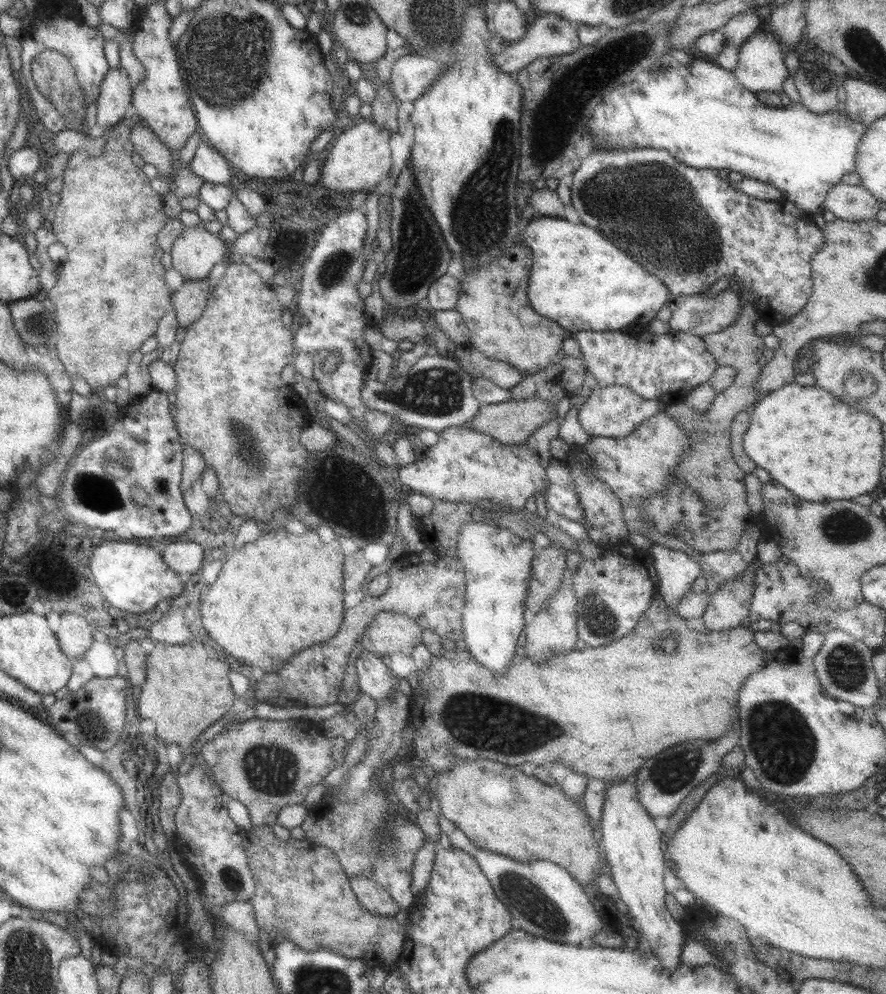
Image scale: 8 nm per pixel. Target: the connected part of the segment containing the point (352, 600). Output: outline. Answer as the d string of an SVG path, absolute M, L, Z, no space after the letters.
M360 551L344 557L342 587L344 590L343 602L345 609L355 606L365 594L363 580L365 580L370 568L370 564Z

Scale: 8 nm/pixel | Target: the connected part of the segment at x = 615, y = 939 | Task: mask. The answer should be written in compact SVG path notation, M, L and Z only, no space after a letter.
M591 881L582 886L593 903L596 913L603 920L602 927L595 932L591 940L603 947L637 950L640 934L635 929L631 918L627 914L618 914L613 900L599 893L596 884L597 882Z

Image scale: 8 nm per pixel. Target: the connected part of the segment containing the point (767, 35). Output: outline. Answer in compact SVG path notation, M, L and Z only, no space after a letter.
M762 28L740 46L732 73L743 88L754 93L782 91L781 84L790 76L779 44L779 39L771 31Z

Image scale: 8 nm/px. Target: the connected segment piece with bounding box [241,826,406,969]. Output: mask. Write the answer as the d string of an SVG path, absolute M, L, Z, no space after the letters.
M267 826L243 832L241 837L244 840L242 848L247 857L247 868L255 884L254 893L247 901L252 904L258 928L265 933L270 932L277 942L293 942L295 946L299 946L299 950L327 949L358 962L363 958L378 961L384 969L394 964L403 949L405 931L394 916L374 915L359 904L333 851L306 839L289 838L287 841L279 841L273 835L271 827Z

